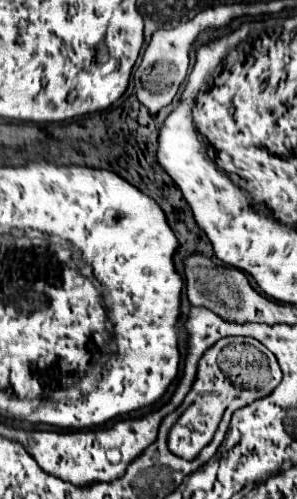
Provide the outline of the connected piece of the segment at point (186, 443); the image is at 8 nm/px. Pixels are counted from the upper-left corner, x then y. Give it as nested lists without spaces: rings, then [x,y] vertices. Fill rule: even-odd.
[[[211,348],[201,356],[201,360],[197,364],[197,376],[193,382],[193,390],[197,392],[197,398],[181,414],[181,418],[171,426],[169,436],[167,436],[169,450],[183,460],[193,460],[211,442],[211,436],[215,434],[215,428],[217,428],[225,408],[229,406],[229,402],[233,400],[233,394],[237,390],[235,386],[229,384],[231,380],[227,380],[227,376],[223,376],[223,370],[219,368],[219,364],[215,364],[215,356],[219,356],[219,350],[211,350]],[[217,384],[223,384],[221,394],[217,394]]]

